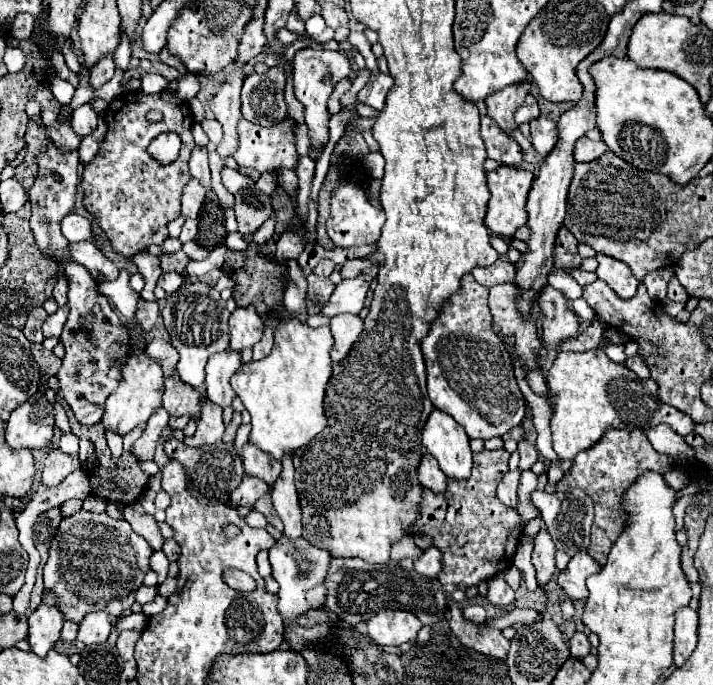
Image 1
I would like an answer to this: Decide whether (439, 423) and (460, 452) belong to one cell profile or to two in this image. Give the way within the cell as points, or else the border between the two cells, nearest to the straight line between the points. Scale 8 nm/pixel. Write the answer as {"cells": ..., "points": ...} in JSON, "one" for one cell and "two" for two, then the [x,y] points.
{"cells":"one","points":[[445,445],[460,451]]}

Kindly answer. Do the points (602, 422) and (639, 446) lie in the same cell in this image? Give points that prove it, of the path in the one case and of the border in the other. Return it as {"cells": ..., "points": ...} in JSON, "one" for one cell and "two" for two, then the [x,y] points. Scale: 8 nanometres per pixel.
{"cells":"two","points":[[573,461],[580,452],[593,448],[598,444],[606,435],[606,432],[609,432],[611,429],[646,430]]}

